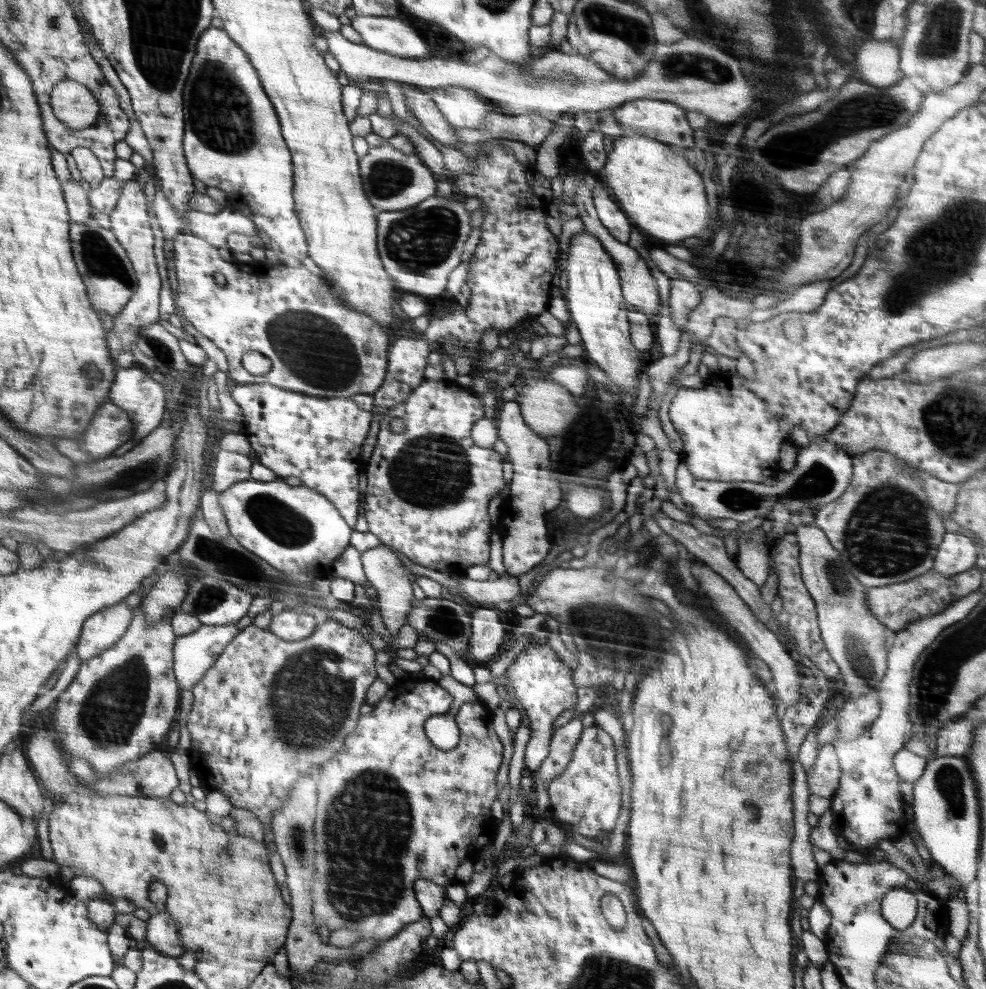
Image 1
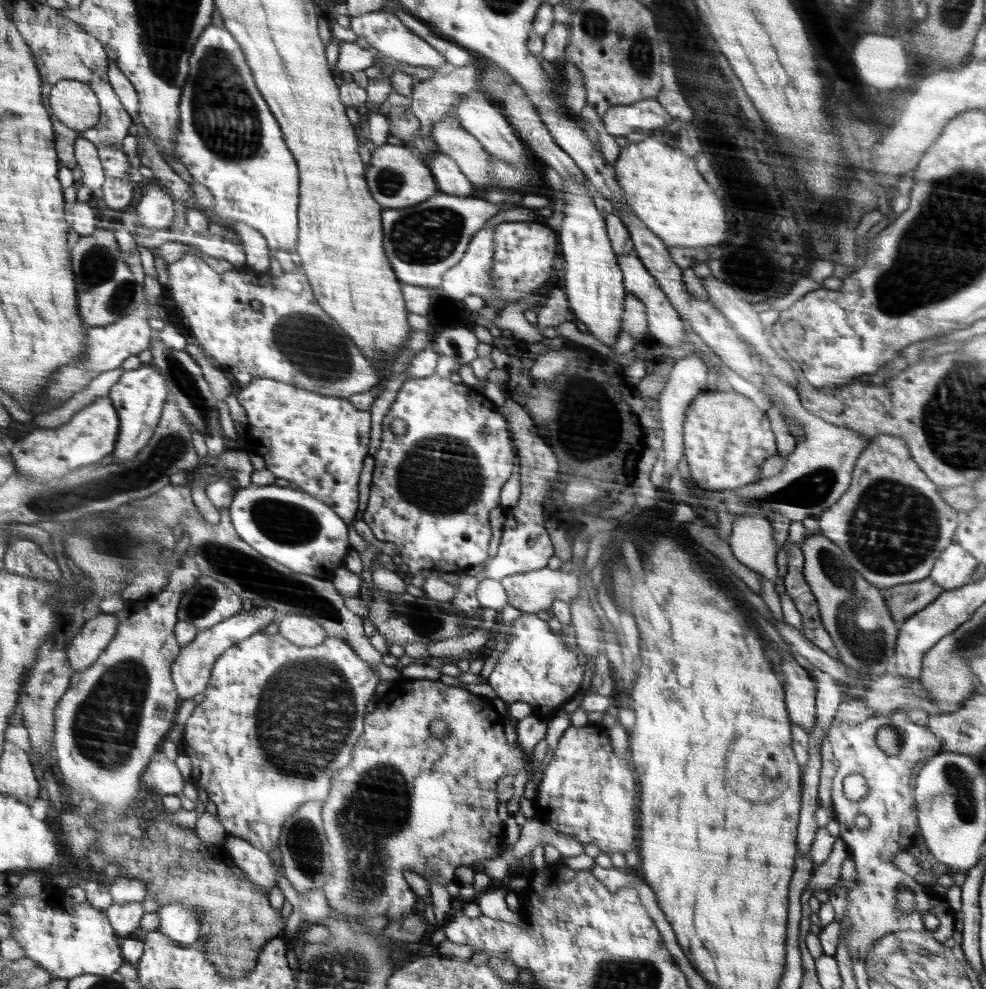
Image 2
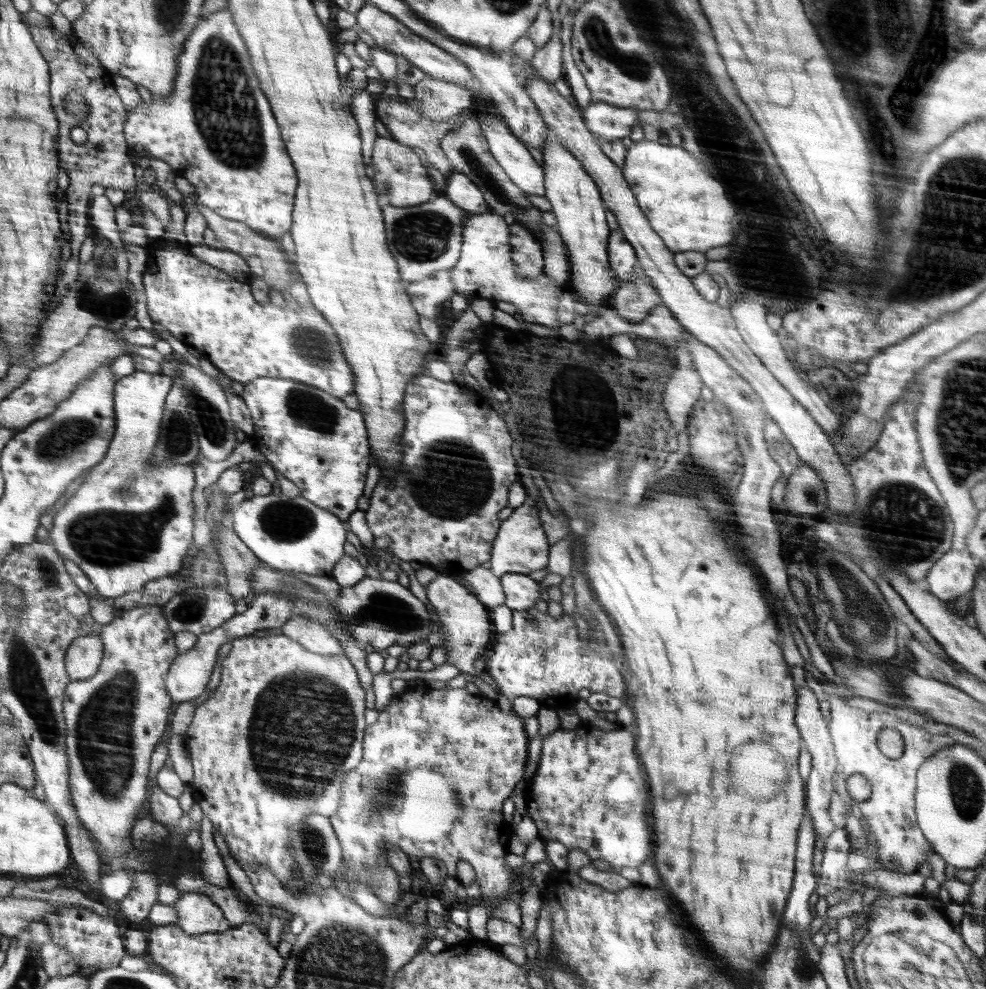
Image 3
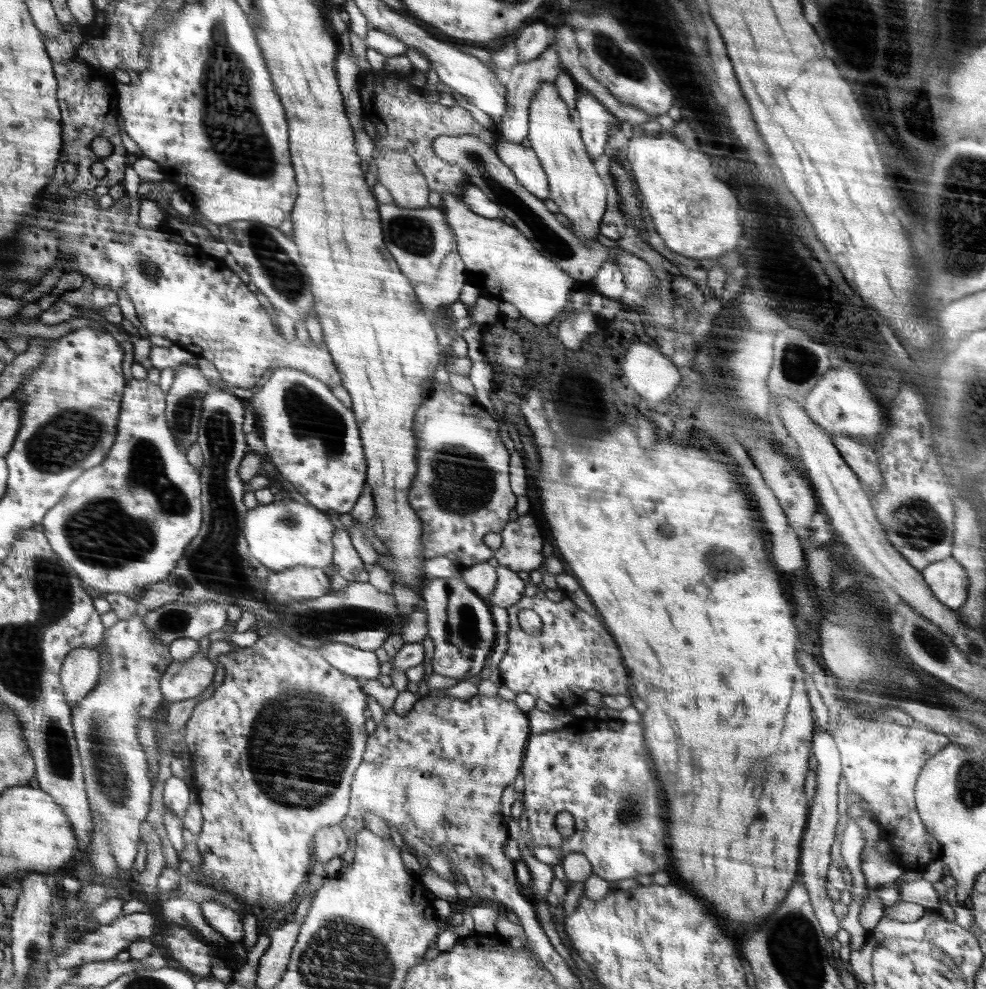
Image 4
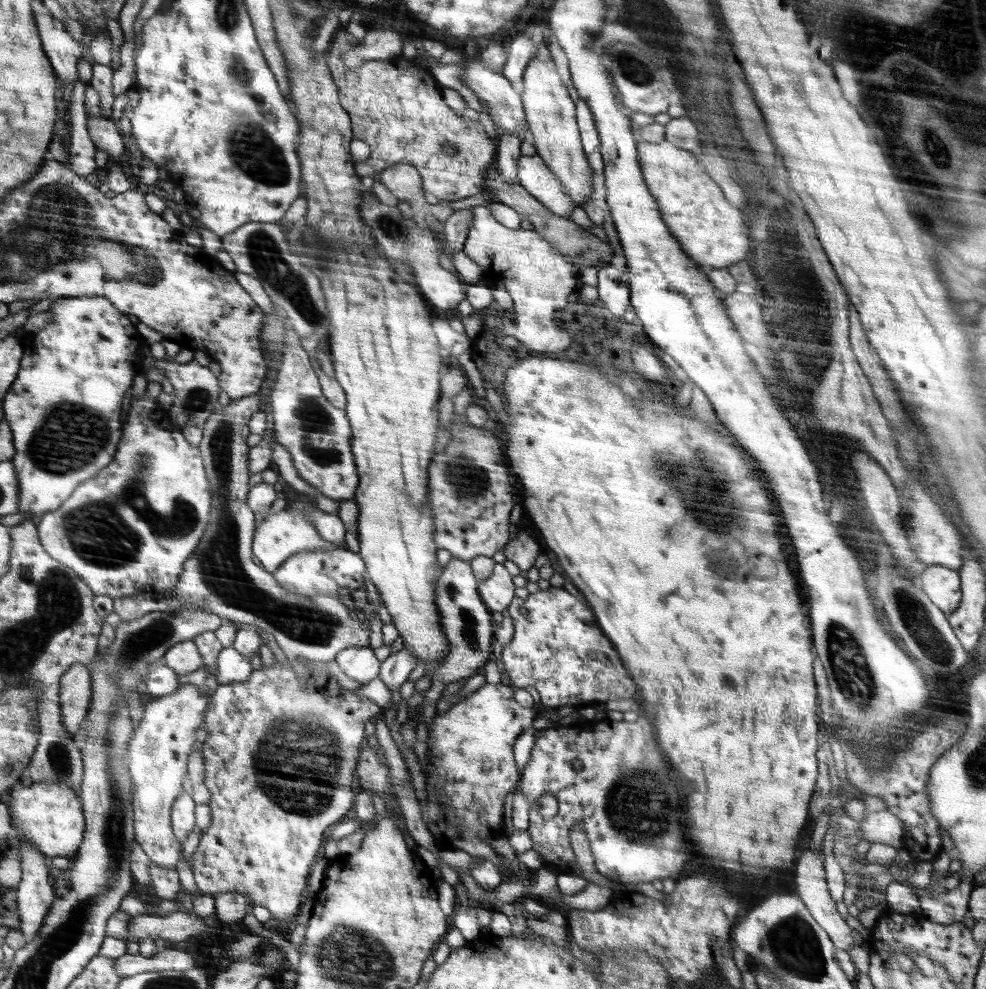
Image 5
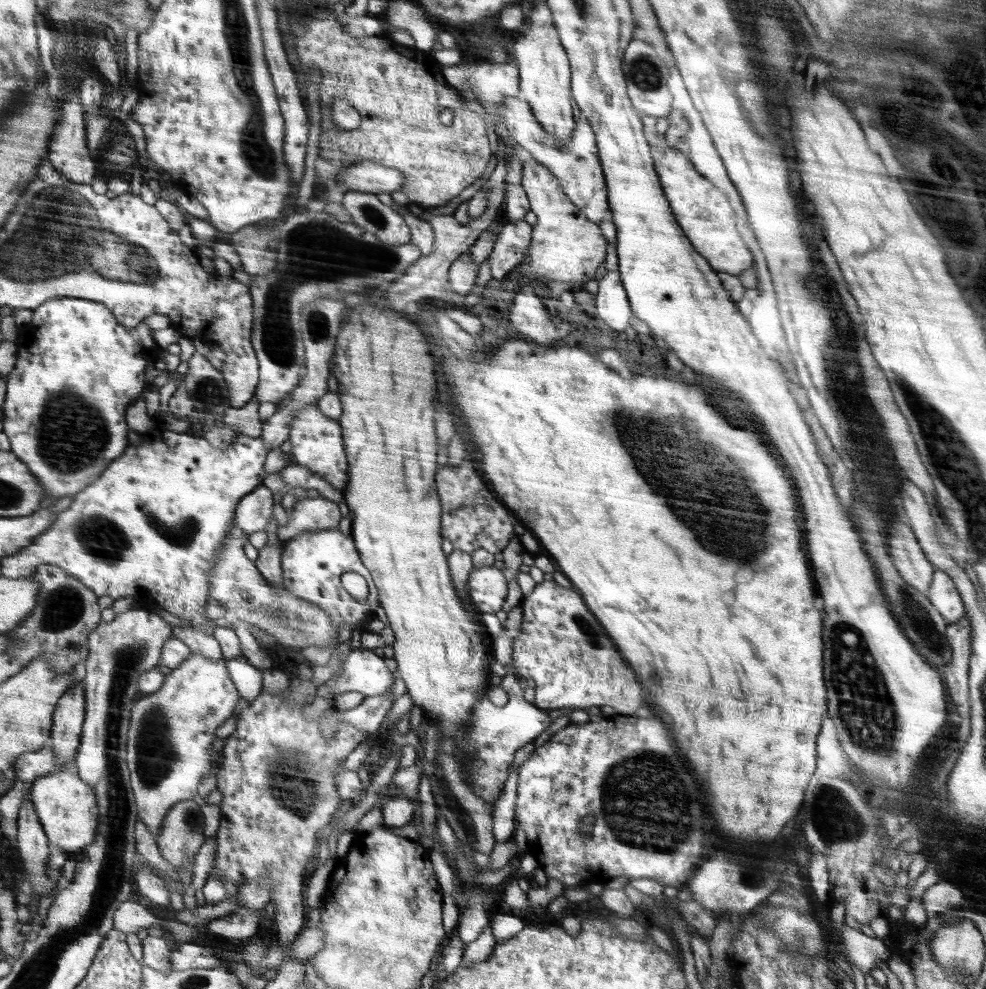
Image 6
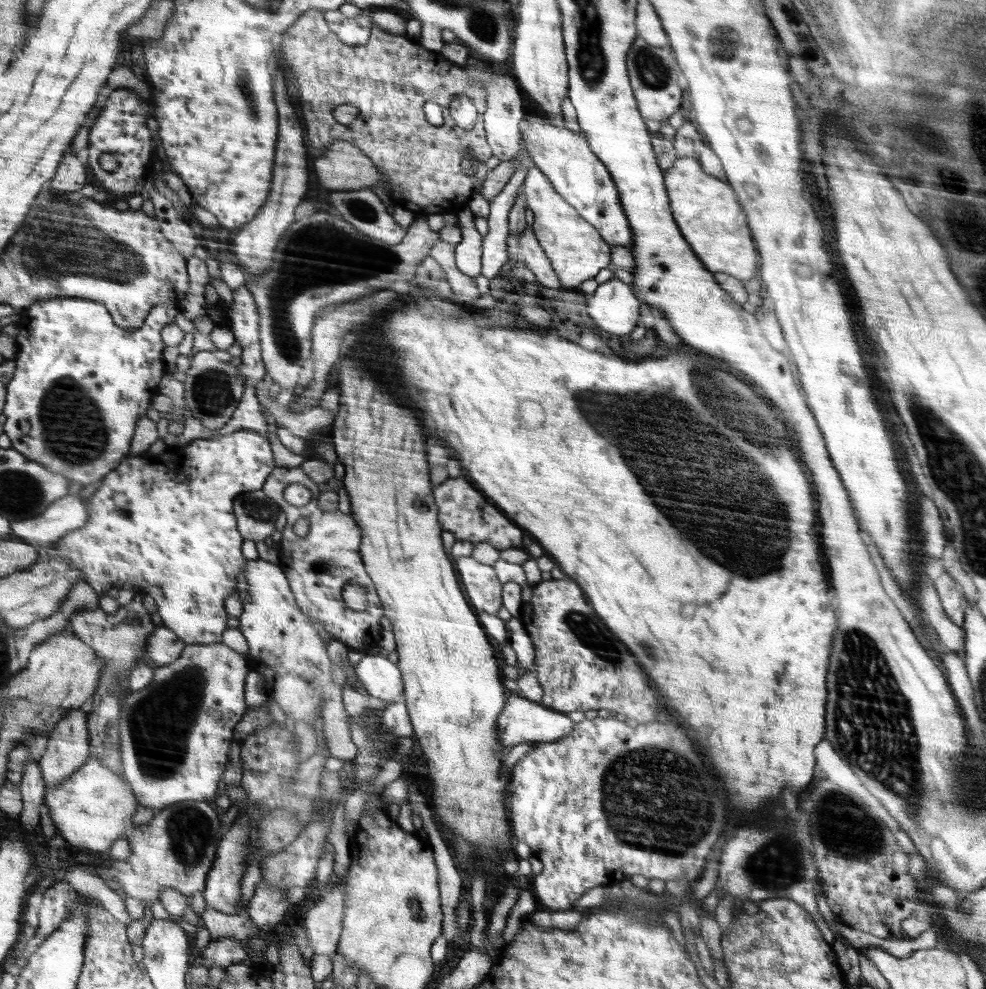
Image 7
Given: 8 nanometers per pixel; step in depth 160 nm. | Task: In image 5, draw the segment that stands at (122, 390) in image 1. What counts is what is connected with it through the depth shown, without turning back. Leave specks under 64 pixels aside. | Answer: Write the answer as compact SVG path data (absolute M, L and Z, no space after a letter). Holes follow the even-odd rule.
M145 393L132 402L126 422L123 423L121 442L114 453L112 462L106 468L99 470L92 479L78 484L74 492L54 512L44 513L38 522L37 532L40 534L42 546L54 560L71 568L81 580L89 585L97 596L107 596L112 599L124 596L142 596L148 599L168 599L172 596L172 588L178 582L179 574L183 571L183 564L193 554L198 546L206 525L209 524L212 512L212 487L208 484L205 466L203 465L200 449L192 446L182 435L181 429L171 423L171 417L164 413L160 405Z

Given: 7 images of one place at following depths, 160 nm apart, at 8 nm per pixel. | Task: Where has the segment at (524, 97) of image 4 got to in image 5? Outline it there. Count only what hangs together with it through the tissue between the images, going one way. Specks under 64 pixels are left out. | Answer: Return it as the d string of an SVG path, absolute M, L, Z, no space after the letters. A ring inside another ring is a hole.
M502 133L498 139L498 158L496 168L502 174L504 182L518 184L518 159L520 158L522 145L524 144L514 134Z

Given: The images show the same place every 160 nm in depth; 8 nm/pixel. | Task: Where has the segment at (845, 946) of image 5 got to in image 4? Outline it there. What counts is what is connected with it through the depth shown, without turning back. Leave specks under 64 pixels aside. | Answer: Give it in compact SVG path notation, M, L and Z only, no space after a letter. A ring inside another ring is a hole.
M814 730L814 737L811 740L811 755L817 760L815 770L816 788L813 799L809 803L808 820L802 838L798 879L804 882L811 898L814 914L818 919L823 933L834 942L836 932L840 930L840 920L834 915L832 905L834 901L828 896L824 887L827 881L828 868L831 864L831 846L836 838L836 824L839 819L837 811L838 804L838 781L841 777L841 758L839 750L835 745L830 732Z

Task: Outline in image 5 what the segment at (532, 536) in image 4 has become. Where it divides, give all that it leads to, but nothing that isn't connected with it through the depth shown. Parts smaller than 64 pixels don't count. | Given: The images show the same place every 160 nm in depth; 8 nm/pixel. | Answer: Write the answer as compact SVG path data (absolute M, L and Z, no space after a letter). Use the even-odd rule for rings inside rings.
M523 527L513 539L510 539L509 544L503 548L503 552L505 560L511 560L520 570L524 571L530 570L537 556L542 553L537 540Z

